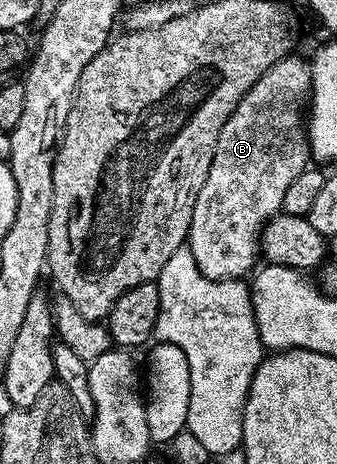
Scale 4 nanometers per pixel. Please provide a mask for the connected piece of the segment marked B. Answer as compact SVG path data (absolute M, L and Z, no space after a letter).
M297 55L282 57L271 69L264 71L260 79L256 79L232 115L228 115L228 123L224 123L220 139L216 139L216 151L212 155L212 167L208 167L208 179L204 179L204 187L200 187L196 195L196 207L192 207L188 238L188 248L196 259L196 267L200 267L208 279L242 279L247 276L246 272L249 274L255 268L254 260L260 257L262 228L280 212L284 194L295 181L296 175L300 175L300 171L311 164L311 142L304 124L304 114L310 103L311 83L309 60L301 61Z

